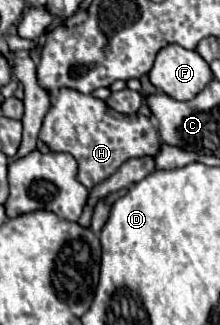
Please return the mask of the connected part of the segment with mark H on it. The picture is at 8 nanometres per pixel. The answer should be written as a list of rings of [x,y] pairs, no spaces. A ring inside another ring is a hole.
[[[67,88],[59,92],[57,100],[45,114],[39,140],[43,140],[51,152],[69,152],[77,160],[77,180],[85,188],[93,188],[95,184],[115,174],[129,158],[155,156],[161,146],[159,134],[147,116],[119,114],[103,100]]]

